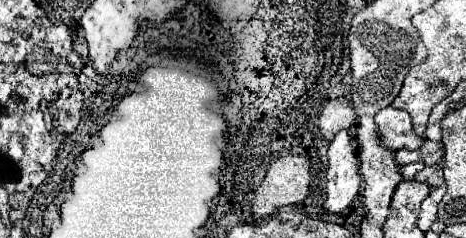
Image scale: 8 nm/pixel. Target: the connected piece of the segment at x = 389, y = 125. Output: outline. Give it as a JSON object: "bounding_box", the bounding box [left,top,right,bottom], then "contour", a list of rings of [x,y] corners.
{"bounding_box":[375,106,427,150],"contour":[[[387,106],[379,110],[375,116],[375,122],[379,126],[379,134],[383,140],[383,146],[389,150],[417,150],[427,140],[425,136],[417,136],[411,124],[411,116],[405,110],[397,110],[393,106]]]}

